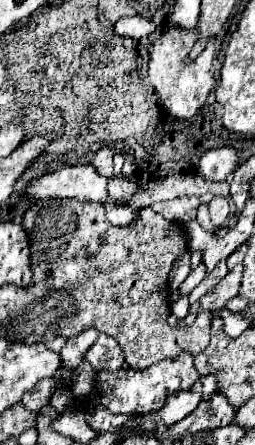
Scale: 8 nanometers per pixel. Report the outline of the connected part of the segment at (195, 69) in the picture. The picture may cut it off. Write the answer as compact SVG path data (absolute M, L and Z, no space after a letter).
M177 25L169 27L157 41L149 45L149 81L155 87L159 95L159 103L169 109L169 113L181 121L191 119L199 113L199 109L205 105L211 89L215 87L215 77L211 73L211 63L216 52L216 37L213 36L207 42L203 55L197 59L189 59L189 51L197 41L197 29L177 29Z

